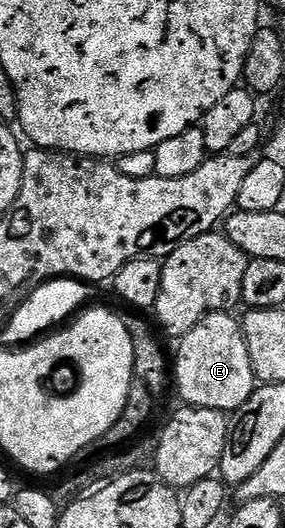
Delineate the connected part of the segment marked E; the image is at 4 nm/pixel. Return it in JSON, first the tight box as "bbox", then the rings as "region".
{"bbox":[173,311,257,414],"region":[[[224,311],[202,317],[178,342],[179,354],[173,357],[173,385],[179,388],[186,404],[195,409],[218,409],[230,414],[239,410],[257,388],[242,324],[231,315]]]}

